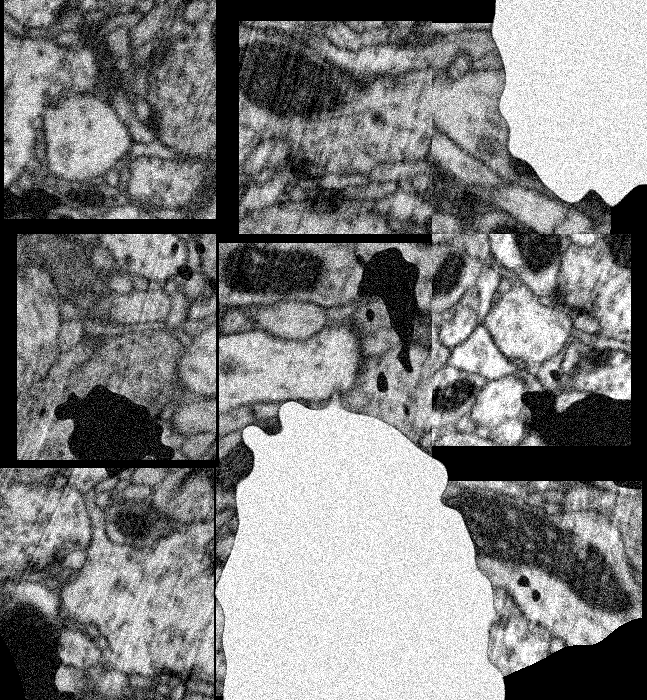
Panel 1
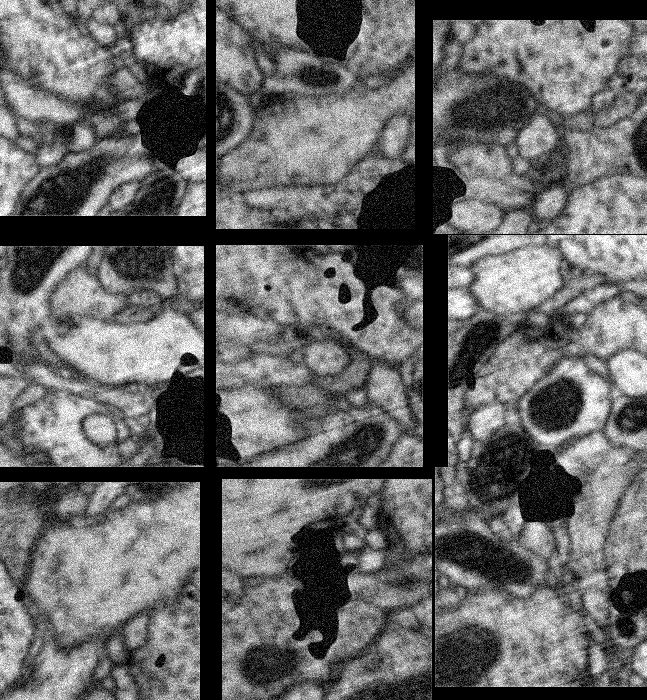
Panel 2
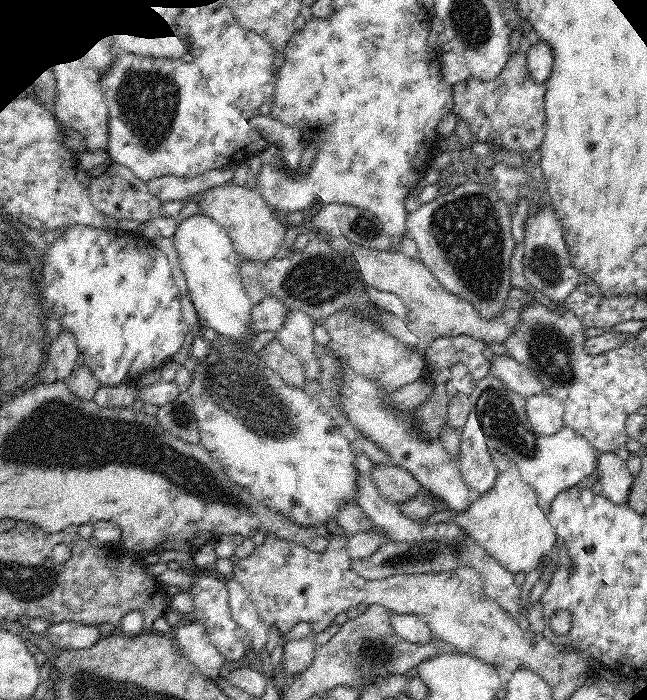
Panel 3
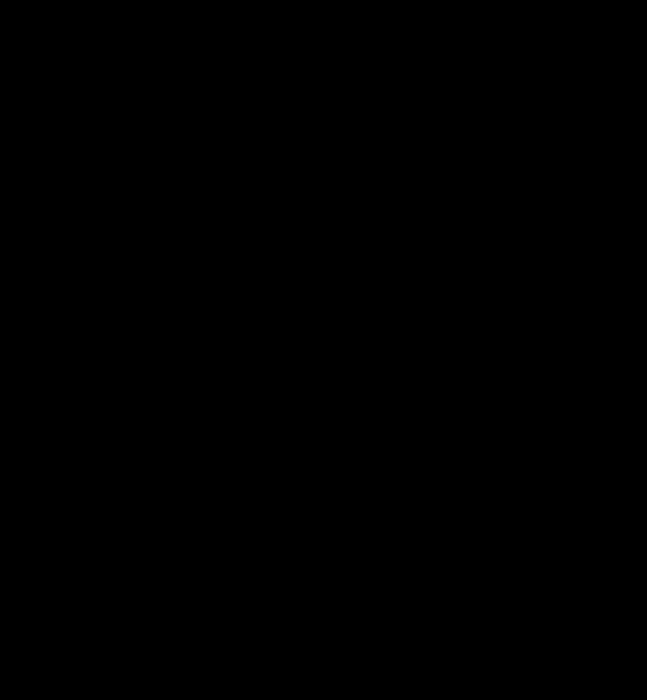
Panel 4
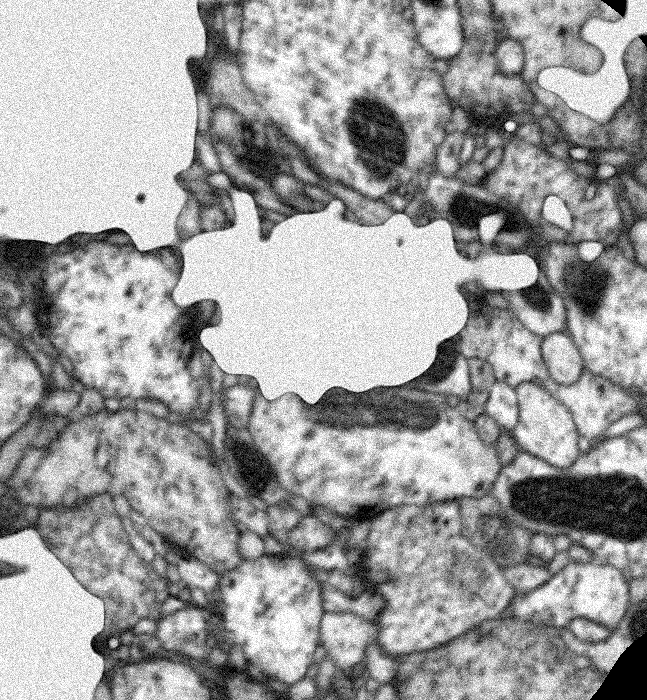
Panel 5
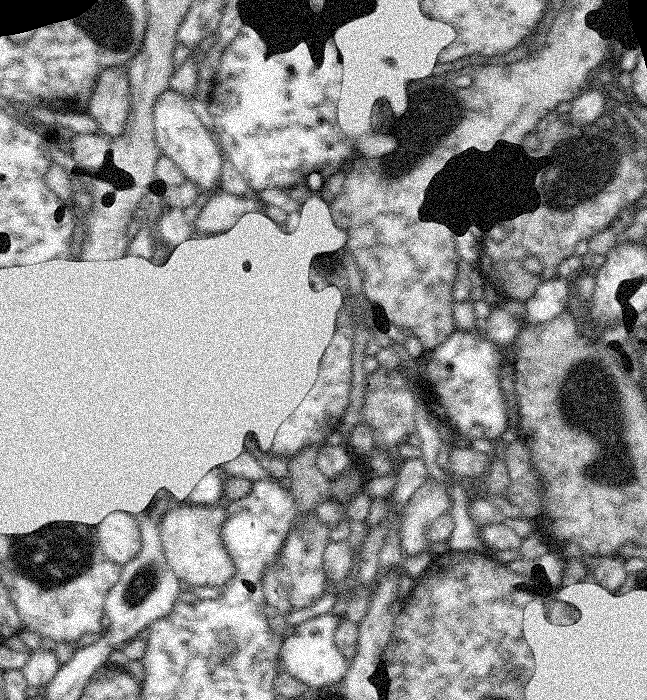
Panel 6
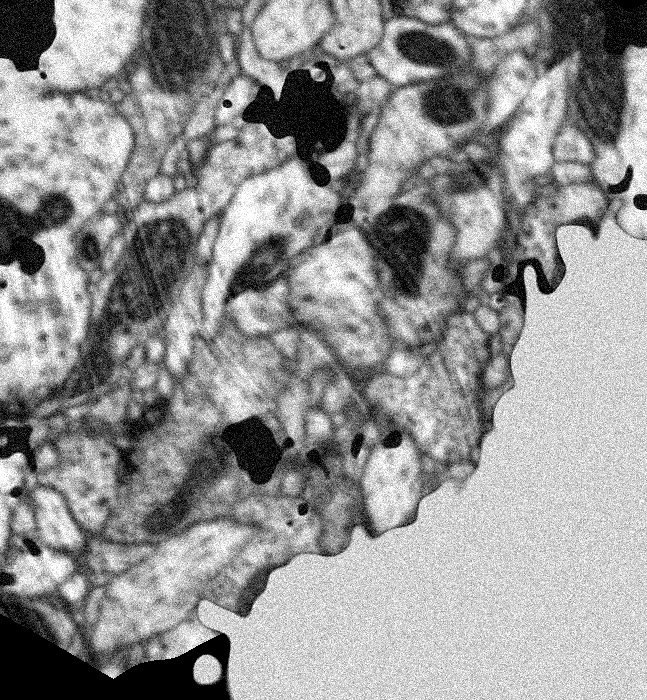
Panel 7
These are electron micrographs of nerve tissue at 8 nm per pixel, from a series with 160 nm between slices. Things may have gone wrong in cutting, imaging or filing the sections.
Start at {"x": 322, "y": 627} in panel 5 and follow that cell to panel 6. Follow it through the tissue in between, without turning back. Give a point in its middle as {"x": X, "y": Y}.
{"x": 431, "y": 498}

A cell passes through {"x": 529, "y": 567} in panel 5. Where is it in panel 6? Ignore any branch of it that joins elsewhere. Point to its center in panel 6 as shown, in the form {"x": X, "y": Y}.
{"x": 338, "y": 560}

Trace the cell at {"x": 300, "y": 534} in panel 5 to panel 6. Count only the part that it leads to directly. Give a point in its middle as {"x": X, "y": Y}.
{"x": 389, "y": 406}

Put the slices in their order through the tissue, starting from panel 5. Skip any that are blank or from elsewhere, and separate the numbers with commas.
5, 6, 3, 2, 1, 7

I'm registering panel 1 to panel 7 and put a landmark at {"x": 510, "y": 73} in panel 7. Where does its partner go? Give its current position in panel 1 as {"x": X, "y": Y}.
{"x": 533, "y": 217}

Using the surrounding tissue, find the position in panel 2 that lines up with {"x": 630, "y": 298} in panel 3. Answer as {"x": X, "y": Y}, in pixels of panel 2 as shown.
{"x": 372, "y": 26}

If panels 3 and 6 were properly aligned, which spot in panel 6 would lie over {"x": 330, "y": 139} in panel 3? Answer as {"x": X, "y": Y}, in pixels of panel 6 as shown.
{"x": 25, "y": 202}

